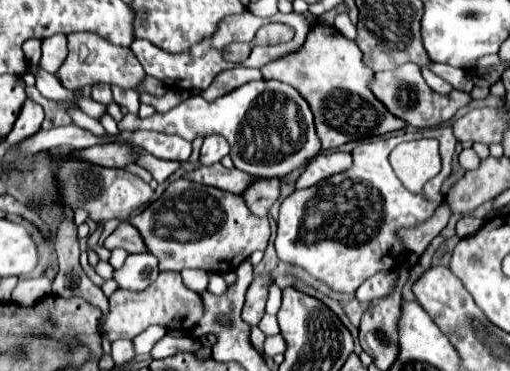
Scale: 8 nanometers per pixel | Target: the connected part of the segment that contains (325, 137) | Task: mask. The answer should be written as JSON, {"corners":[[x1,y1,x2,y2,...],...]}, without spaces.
{"corners":[[320,21,312,25,304,45,296,53,288,53,262,67,262,77,292,85,308,101,324,151,334,151,344,143,386,135,404,127,404,123,392,117,368,89,372,69,362,63,358,45]]}

